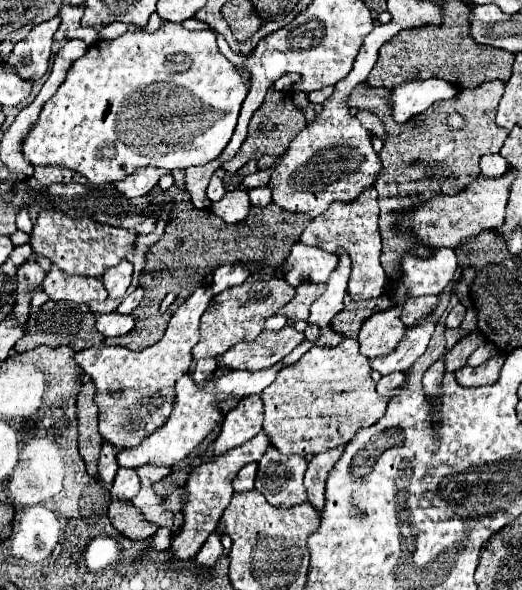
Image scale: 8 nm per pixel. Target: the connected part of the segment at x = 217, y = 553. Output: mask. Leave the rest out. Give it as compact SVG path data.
M213 532L207 542L201 546L199 554L195 556L195 564L199 564L203 570L207 568L213 568L215 562L225 554L225 548L221 546L221 536L219 532Z

